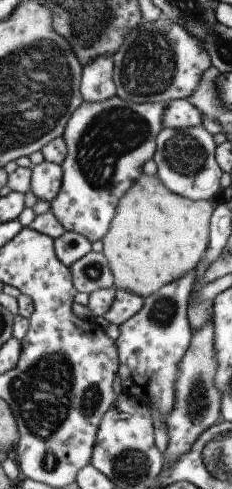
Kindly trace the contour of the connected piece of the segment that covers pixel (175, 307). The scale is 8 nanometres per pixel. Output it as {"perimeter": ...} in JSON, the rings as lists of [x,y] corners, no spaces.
{"perimeter":[[[197,269],[188,272],[179,280],[173,281],[158,292],[153,293],[145,299],[142,311],[139,311],[132,319],[120,326],[120,335],[116,339],[119,345],[119,358],[121,361],[119,375],[123,387],[123,393],[128,393],[132,397],[140,399],[146,405],[154,403],[160,413],[160,419],[167,429],[167,415],[171,412],[177,400],[176,380],[180,375],[181,361],[188,348],[191,347],[193,331],[189,320],[189,308],[191,307],[190,297],[192,297],[195,284],[197,283]]]}

